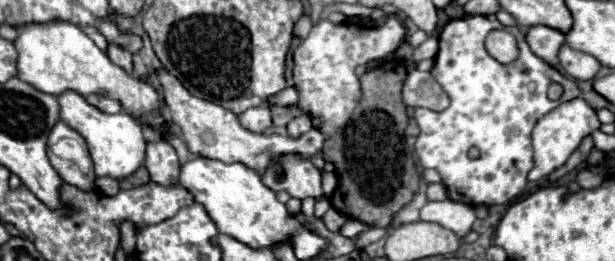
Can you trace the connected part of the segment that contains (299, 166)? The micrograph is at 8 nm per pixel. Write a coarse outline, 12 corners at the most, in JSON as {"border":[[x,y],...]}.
{"border":[[282,156],[262,180],[298,200],[324,198],[310,160]]}

